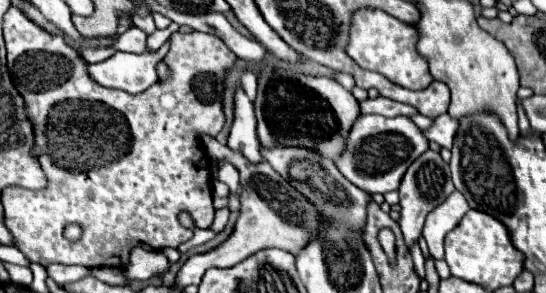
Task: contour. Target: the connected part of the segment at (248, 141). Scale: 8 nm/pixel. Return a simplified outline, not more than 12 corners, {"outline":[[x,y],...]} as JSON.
{"outline":[[236,92],[228,146],[252,164],[264,162],[254,106]]}

